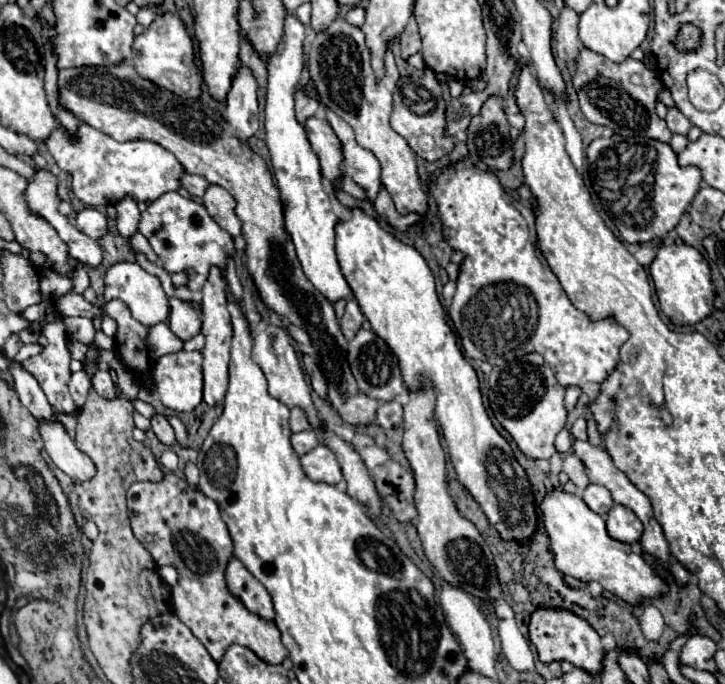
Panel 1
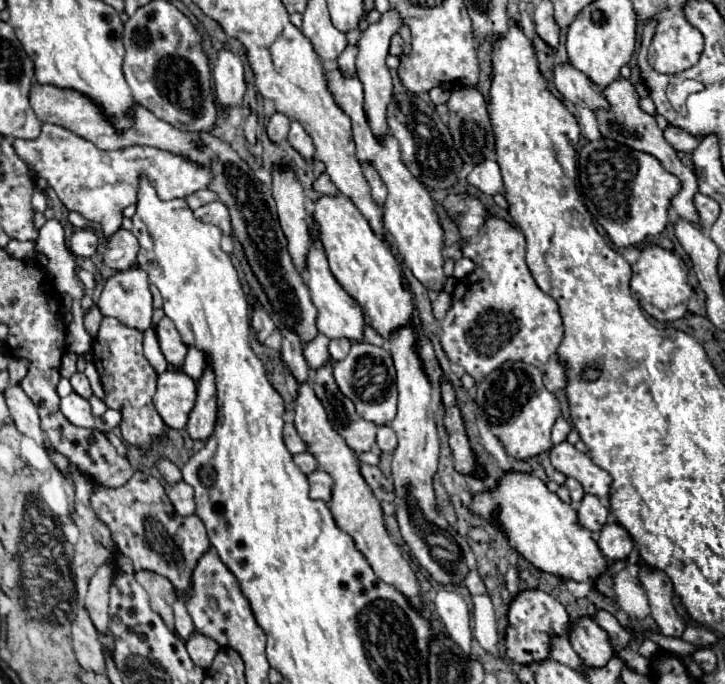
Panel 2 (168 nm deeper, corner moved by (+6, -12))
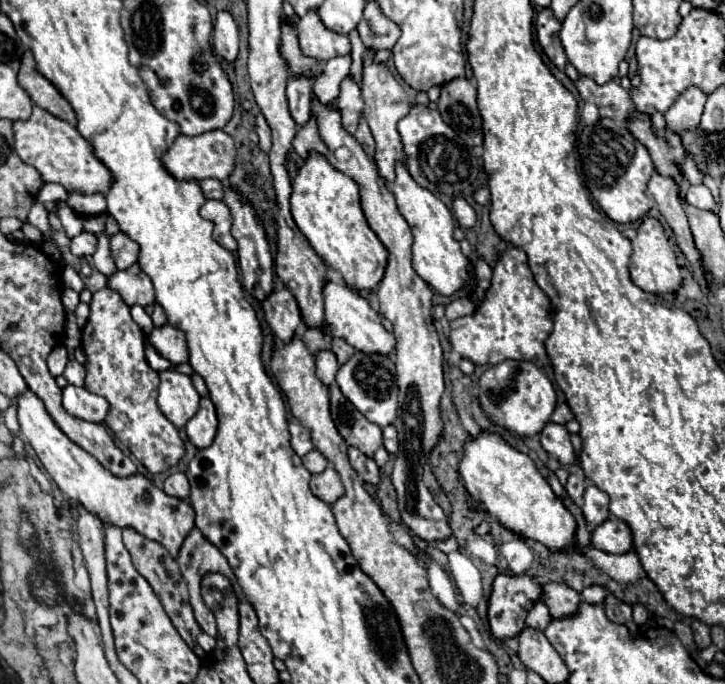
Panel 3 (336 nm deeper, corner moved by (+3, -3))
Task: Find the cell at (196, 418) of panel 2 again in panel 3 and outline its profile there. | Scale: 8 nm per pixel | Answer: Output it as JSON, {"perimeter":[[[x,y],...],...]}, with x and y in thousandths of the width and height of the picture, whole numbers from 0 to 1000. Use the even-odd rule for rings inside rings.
{"perimeter":[[[288,580],[277,583],[274,601],[269,604],[269,610],[263,610],[255,630],[258,630],[261,645],[272,656],[283,656],[294,648],[297,633],[299,633],[299,607],[297,607],[297,595]]]}

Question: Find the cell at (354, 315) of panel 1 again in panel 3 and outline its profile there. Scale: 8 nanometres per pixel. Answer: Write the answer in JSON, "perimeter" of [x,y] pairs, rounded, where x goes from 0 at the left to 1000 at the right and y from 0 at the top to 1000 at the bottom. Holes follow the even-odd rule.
{"perimeter":[[[459,496],[459,501],[457,501],[457,513],[462,516],[462,522],[465,522],[465,531],[468,531],[468,534],[479,531],[479,528],[487,522],[487,516],[490,516],[490,510],[487,510],[487,507],[481,507],[473,496]]]}

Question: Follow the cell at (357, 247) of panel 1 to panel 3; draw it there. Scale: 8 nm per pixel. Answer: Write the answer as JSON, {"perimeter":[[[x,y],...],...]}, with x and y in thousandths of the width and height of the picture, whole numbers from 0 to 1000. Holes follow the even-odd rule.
{"perimeter":[[[426,221],[415,247],[404,259],[401,273],[404,323],[443,379],[457,393],[468,396],[479,417],[492,423],[520,423],[520,414],[531,396],[534,367],[503,326],[492,268],[465,250],[443,224]]]}

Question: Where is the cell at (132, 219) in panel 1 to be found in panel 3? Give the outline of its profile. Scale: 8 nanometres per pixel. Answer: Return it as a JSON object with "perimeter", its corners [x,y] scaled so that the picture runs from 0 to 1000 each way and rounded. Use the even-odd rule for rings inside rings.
{"perimeter":[[[167,341],[156,344],[150,364],[153,364],[156,382],[159,382],[159,387],[161,387],[164,396],[170,396],[170,393],[181,390],[183,385],[189,385],[192,361],[189,361],[189,355],[183,355],[175,344],[167,344]]]}

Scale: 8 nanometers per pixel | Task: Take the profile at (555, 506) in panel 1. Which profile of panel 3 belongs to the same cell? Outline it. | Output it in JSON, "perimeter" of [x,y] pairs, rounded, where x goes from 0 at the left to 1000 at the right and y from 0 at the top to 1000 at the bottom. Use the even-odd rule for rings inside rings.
{"perimeter":[[[663,630],[639,648],[633,694],[639,697],[641,712],[663,730],[672,750],[697,773],[724,779],[727,788],[743,791],[757,803],[779,806],[782,800],[790,800],[790,770],[796,770],[790,753],[785,753],[774,730],[757,718],[757,706],[752,706],[732,668],[708,656],[688,633]]]}

